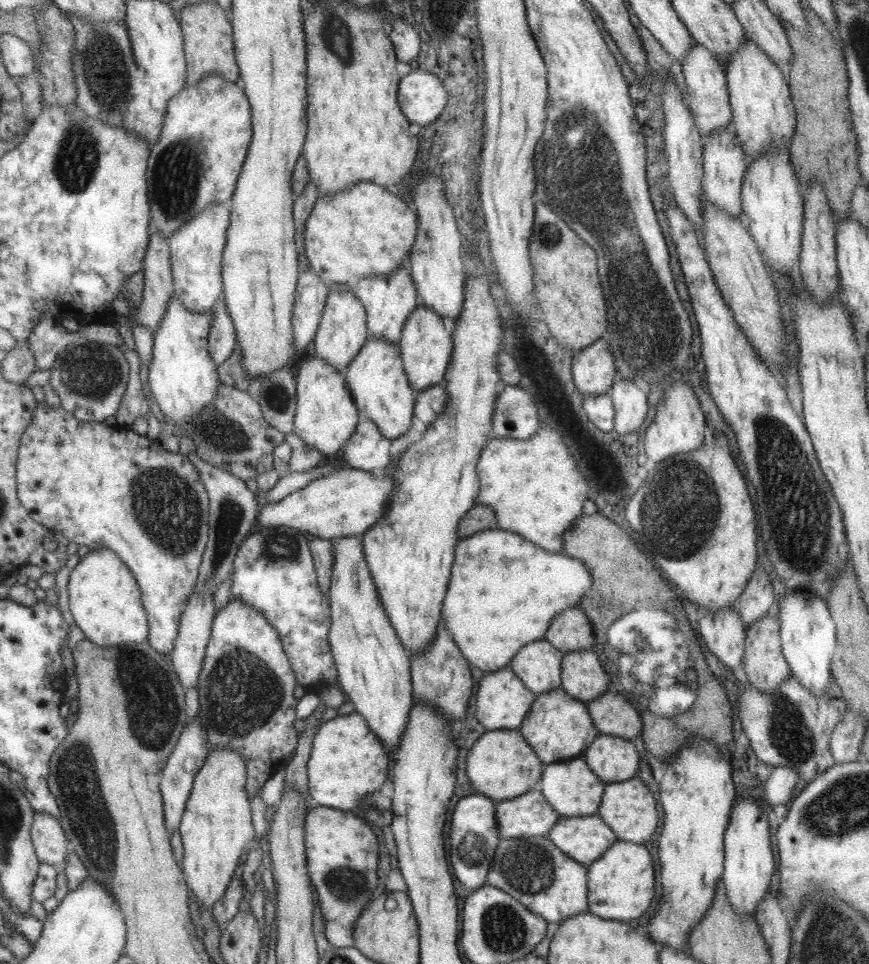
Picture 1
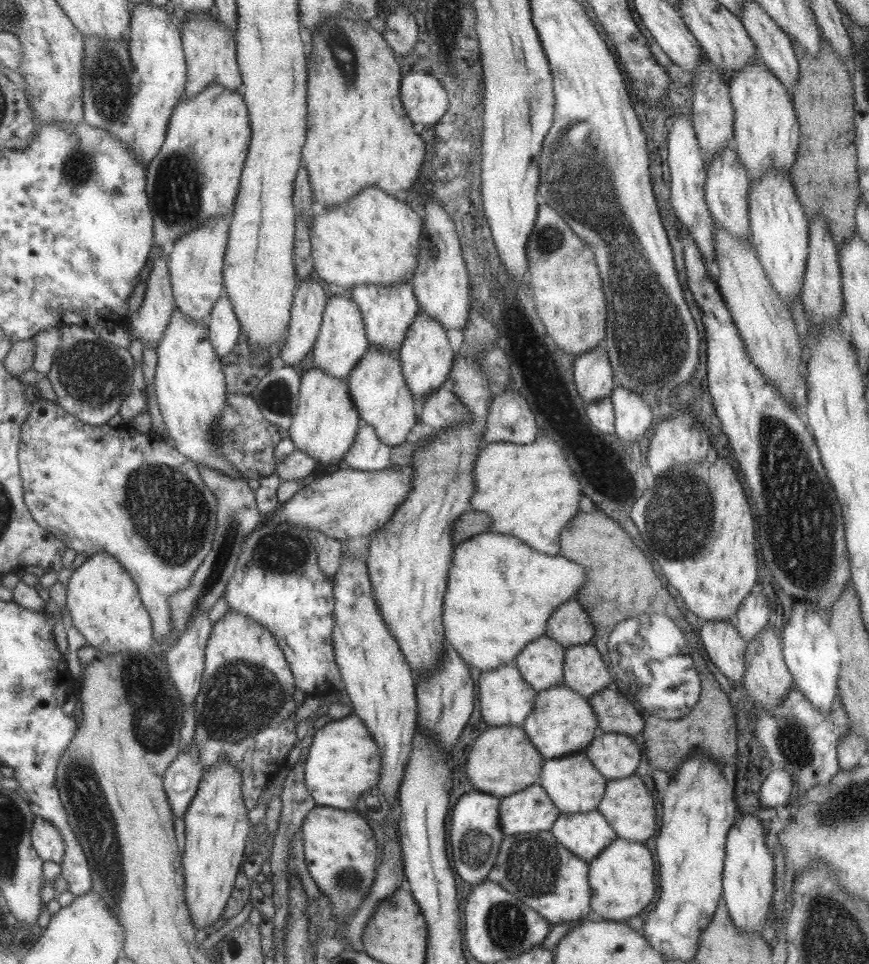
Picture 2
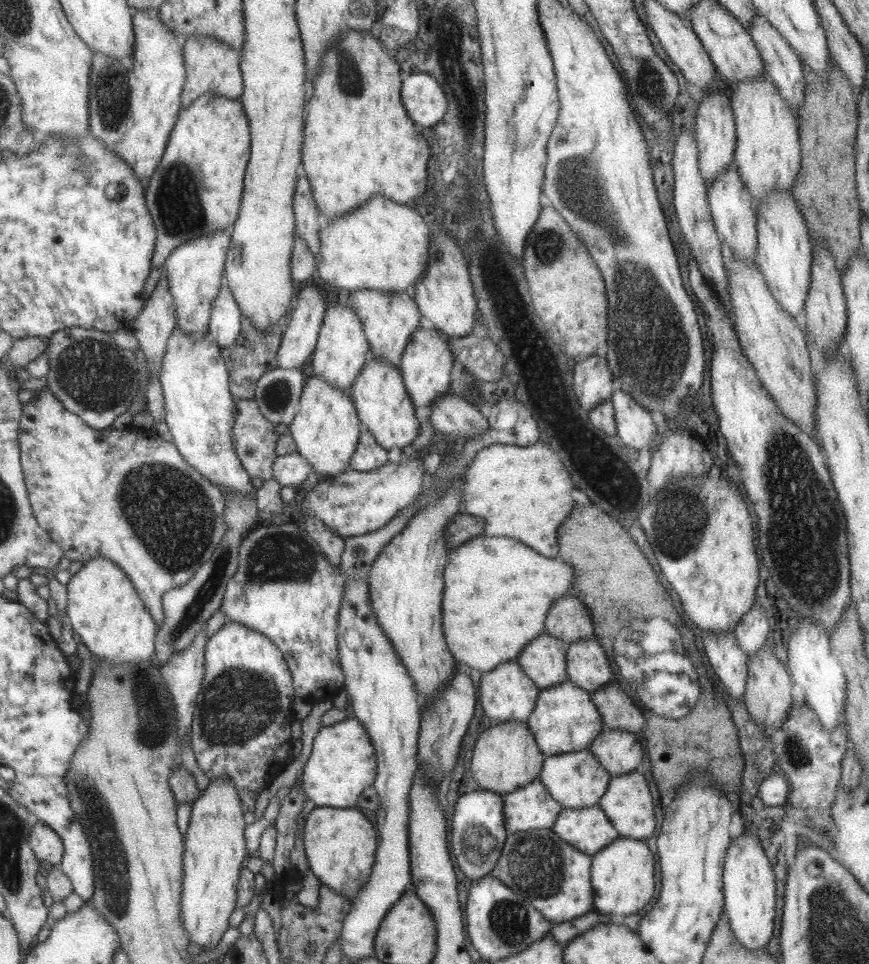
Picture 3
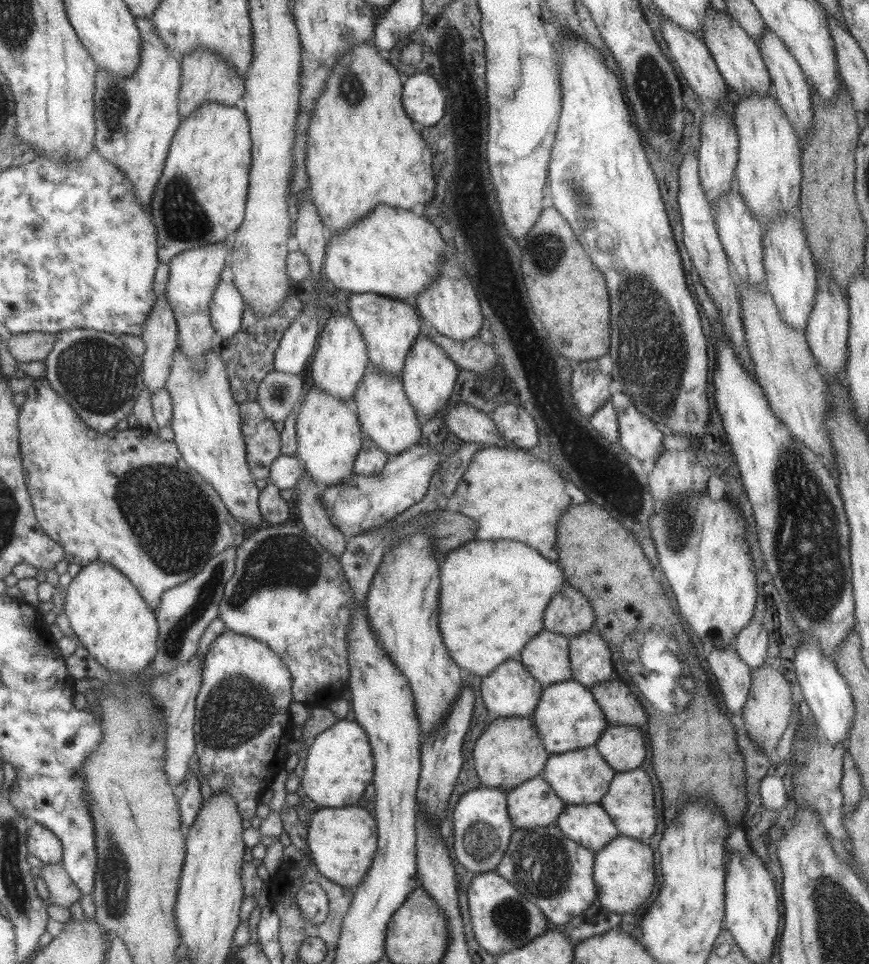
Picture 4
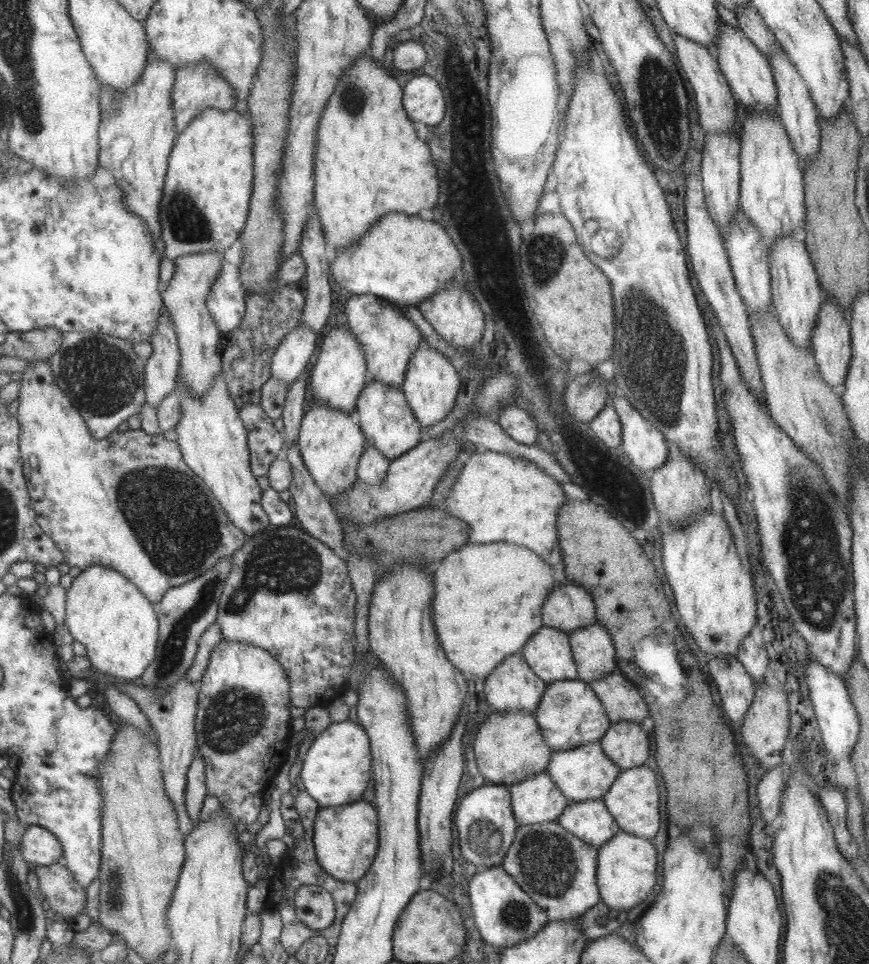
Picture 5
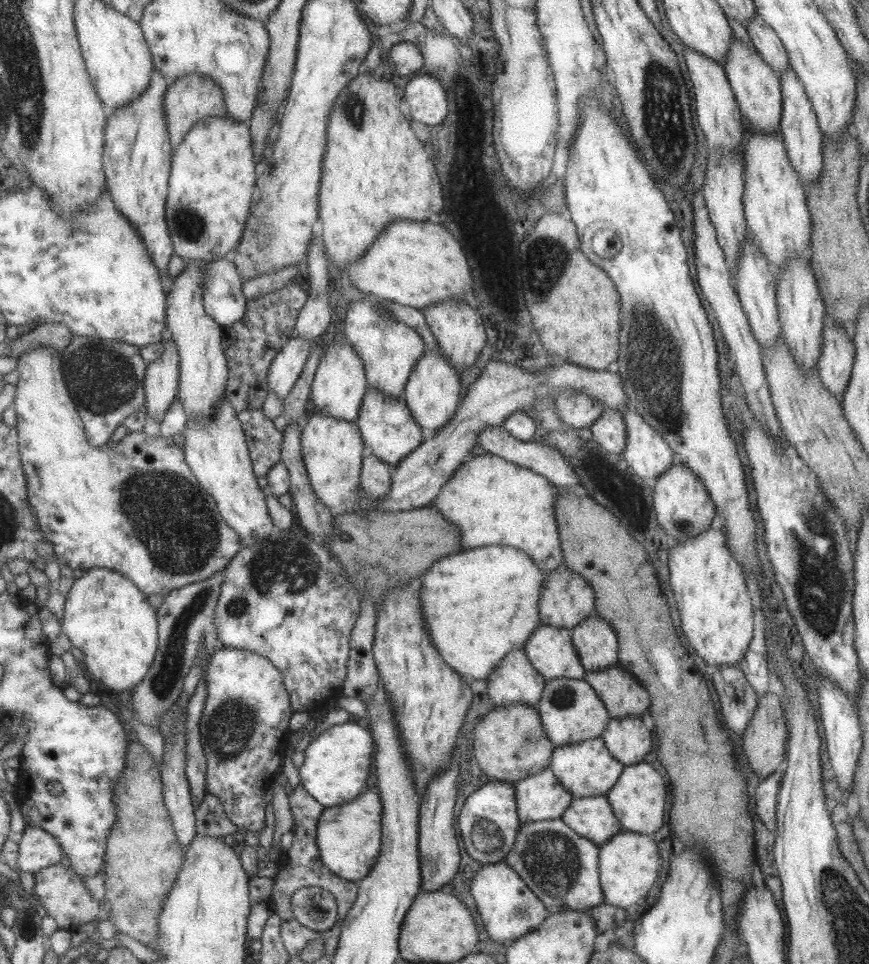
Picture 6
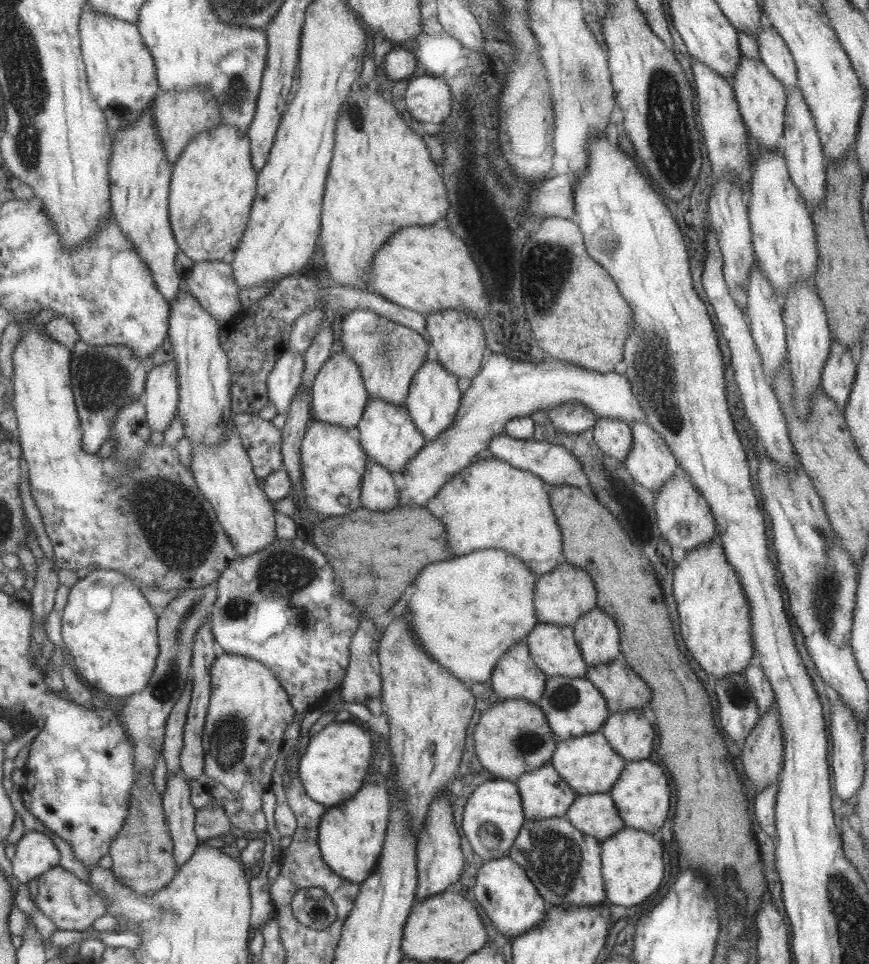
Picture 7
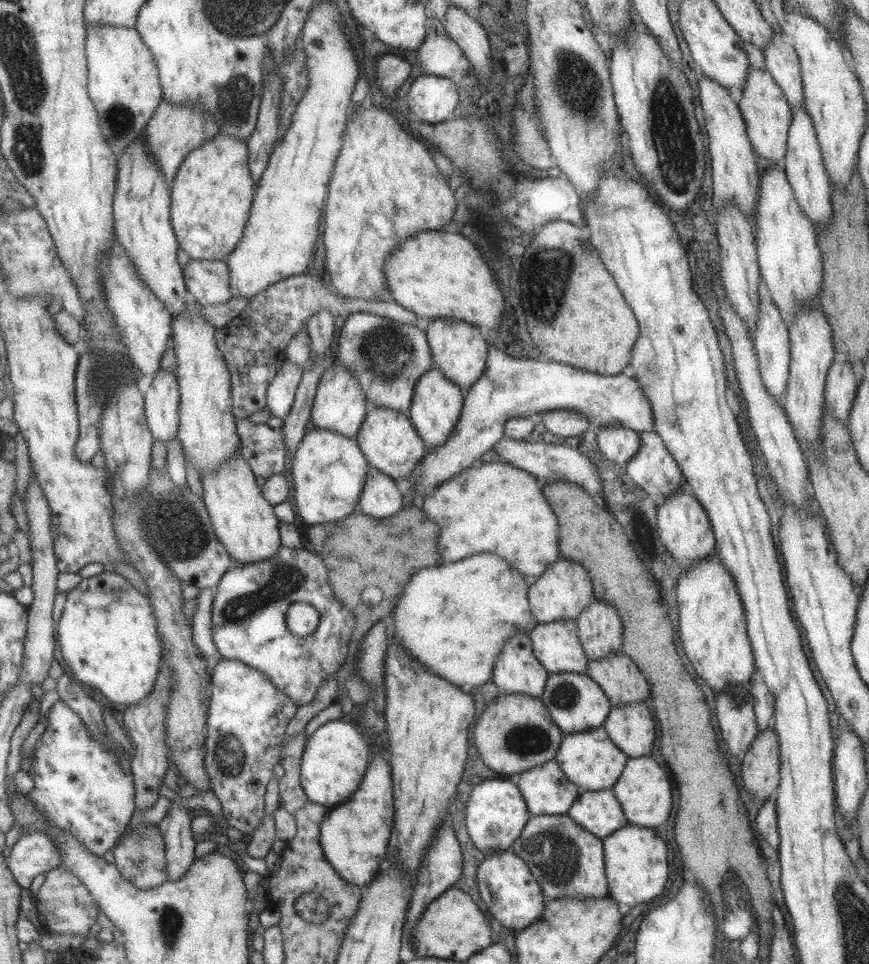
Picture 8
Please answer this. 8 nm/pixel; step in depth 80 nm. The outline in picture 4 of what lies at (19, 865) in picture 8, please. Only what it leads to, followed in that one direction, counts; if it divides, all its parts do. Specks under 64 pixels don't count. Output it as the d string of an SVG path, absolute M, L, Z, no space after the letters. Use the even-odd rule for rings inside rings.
M39 823L29 827L25 840L28 855L33 856L43 865L60 863L62 847L53 833Z

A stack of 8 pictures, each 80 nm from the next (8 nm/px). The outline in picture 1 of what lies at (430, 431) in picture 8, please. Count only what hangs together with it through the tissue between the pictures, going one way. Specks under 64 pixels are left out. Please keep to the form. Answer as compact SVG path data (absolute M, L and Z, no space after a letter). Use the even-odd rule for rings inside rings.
M421 303L413 307L411 314L407 315L403 323L397 345L403 372L414 392L442 383L445 370L451 360L452 340L443 327L441 317L434 310Z

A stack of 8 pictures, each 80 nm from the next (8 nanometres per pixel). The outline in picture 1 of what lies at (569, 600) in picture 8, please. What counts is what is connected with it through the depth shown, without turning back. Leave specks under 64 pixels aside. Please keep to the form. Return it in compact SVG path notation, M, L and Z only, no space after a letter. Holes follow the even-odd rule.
M580 606L566 608L553 617L544 640L563 654L574 650L590 650L595 642L590 620Z

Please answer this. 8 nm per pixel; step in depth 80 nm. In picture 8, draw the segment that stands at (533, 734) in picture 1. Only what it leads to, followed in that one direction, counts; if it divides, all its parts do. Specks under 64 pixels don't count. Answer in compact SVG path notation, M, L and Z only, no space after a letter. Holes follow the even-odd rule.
M556 672L548 675L539 699L549 713L550 719L563 734L599 728L605 722L612 707L605 693L585 673Z

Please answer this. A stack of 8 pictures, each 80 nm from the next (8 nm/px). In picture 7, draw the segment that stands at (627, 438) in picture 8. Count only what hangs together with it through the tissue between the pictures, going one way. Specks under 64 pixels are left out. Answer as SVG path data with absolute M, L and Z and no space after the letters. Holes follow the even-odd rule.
M600 418L596 420L591 430L595 444L607 456L624 460L632 443L631 428L628 424L623 420Z

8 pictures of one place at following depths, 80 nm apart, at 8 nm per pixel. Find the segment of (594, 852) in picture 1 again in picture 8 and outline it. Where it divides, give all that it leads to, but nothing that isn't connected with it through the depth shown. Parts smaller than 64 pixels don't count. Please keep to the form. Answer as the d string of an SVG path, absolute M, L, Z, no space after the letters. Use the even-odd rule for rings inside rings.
M611 789L577 795L566 815L583 830L601 840L628 824Z

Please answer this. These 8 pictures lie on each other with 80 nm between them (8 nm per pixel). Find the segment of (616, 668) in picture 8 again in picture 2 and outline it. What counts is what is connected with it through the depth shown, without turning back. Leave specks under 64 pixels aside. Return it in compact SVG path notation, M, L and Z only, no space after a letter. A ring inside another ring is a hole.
M617 684L596 692L588 698L588 703L596 716L599 732L616 732L630 737L642 732L643 717Z

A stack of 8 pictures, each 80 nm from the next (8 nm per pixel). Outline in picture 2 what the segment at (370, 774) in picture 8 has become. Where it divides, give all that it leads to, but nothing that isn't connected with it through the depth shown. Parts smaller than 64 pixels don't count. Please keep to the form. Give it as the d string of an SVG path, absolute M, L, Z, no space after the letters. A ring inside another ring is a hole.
M317 804L305 815L300 831L308 874L320 894L329 899L331 915L335 917L339 934L334 938L347 946L344 934L347 922L369 894L375 877L378 854L373 831L356 810L339 810Z

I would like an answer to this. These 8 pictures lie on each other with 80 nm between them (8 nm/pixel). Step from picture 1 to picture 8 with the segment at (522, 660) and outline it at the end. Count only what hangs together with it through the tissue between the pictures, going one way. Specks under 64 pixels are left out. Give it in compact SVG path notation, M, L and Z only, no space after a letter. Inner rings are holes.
M574 620L533 623L528 631L533 656L548 675L586 672L588 660L579 644Z

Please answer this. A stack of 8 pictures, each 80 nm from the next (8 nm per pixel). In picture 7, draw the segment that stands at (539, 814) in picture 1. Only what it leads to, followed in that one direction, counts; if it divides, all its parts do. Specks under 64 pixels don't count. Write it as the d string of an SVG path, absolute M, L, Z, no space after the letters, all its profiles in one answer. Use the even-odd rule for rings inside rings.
M550 762L533 772L523 773L514 783L521 797L524 820L563 817L569 805L577 798L576 792L573 792L573 789L565 784Z

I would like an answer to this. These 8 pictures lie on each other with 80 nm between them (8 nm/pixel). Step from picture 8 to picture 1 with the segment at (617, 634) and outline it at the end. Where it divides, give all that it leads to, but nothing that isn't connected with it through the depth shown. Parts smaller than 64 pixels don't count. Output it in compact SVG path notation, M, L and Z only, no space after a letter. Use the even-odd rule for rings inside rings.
M591 649L574 650L562 656L560 688L565 694L588 703L610 690L611 684L609 676Z

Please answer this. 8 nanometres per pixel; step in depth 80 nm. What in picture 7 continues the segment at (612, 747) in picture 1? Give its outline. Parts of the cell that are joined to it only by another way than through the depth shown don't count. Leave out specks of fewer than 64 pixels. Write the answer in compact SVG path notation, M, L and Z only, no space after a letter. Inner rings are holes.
M641 708L610 713L600 731L613 752L625 762L646 759L653 750L655 732Z

